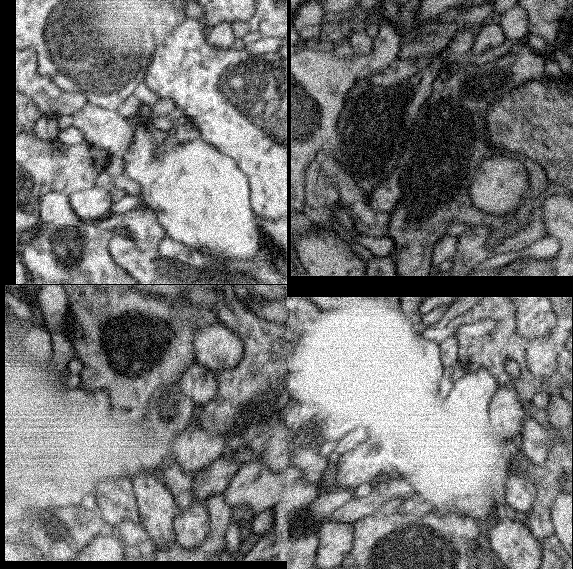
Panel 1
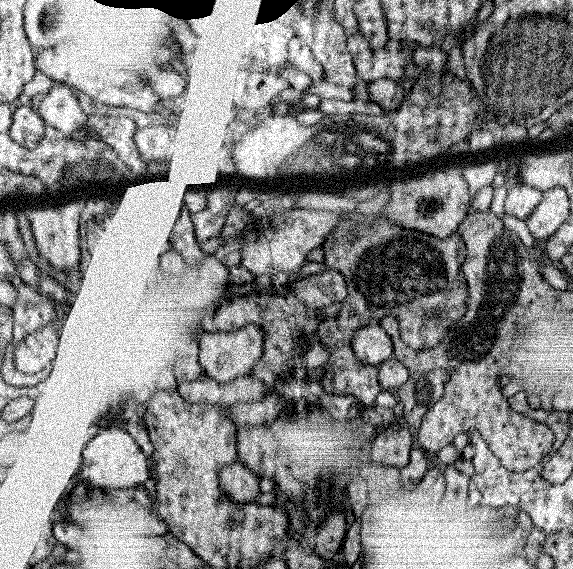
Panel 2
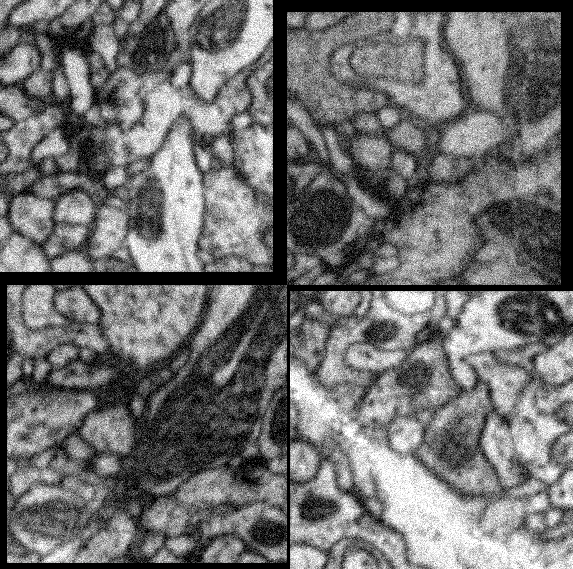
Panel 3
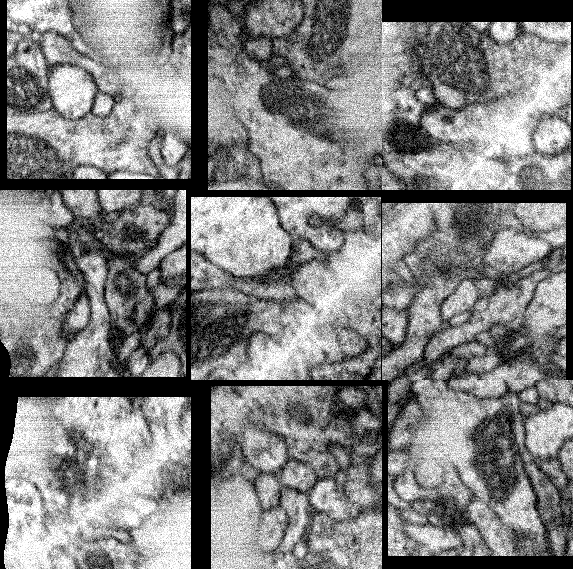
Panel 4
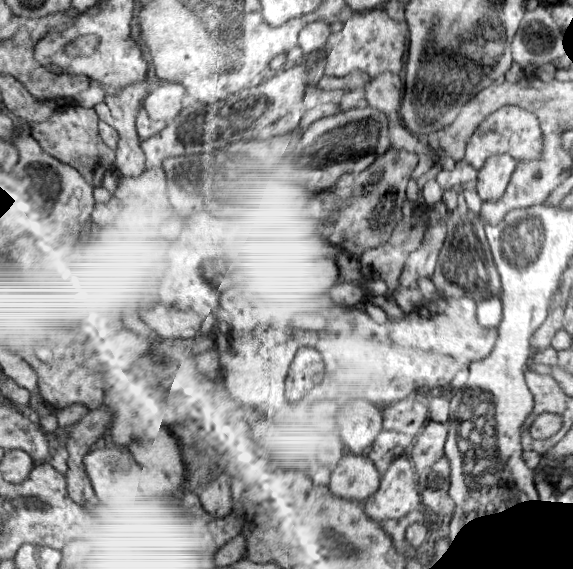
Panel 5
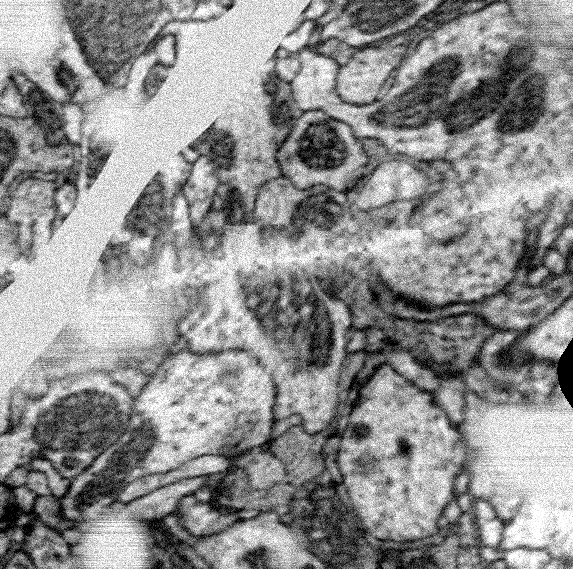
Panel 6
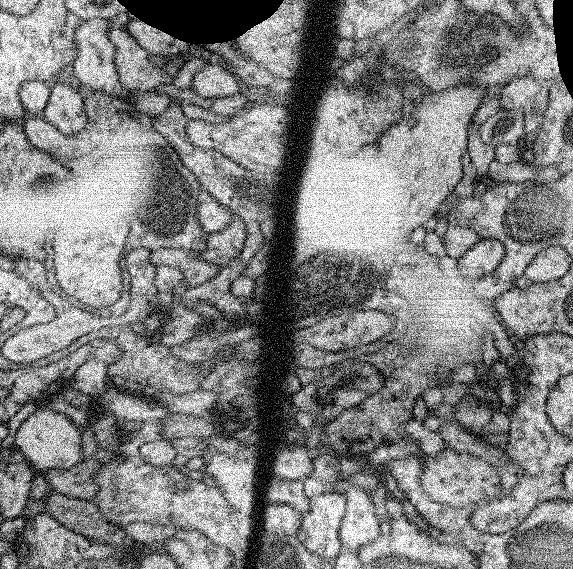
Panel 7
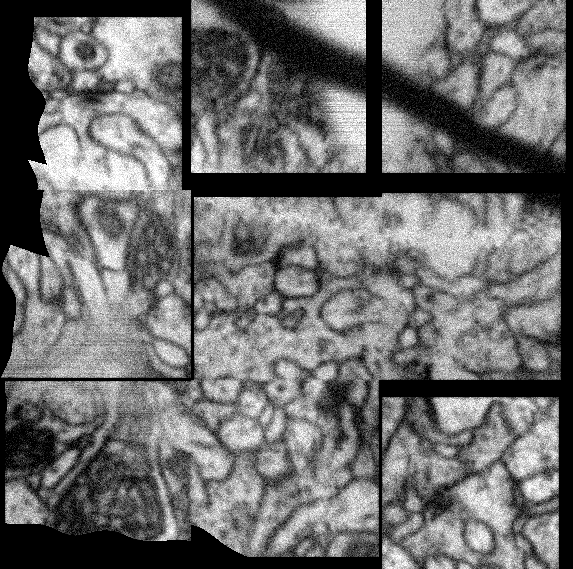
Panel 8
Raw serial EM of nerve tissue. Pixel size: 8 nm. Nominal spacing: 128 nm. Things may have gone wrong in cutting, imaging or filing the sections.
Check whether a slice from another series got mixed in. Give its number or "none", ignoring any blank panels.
6

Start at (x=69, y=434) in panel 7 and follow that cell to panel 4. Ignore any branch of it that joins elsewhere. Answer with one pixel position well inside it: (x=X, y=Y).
(x=543, y=435)

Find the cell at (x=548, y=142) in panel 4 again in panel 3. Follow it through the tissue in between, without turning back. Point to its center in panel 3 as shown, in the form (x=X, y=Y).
(x=293, y=145)

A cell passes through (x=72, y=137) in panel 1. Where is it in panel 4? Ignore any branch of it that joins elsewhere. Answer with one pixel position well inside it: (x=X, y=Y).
(x=103, y=103)

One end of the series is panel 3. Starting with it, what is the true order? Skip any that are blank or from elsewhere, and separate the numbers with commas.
3, 5, 8, 7, 2, 1, 4

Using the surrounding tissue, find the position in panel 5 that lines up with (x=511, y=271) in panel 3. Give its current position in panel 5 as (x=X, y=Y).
(x=205, y=226)

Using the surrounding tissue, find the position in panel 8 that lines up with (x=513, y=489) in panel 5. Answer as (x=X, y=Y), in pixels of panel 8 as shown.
(x=86, y=475)

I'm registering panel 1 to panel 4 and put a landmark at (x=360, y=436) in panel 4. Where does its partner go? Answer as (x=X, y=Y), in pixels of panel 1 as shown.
(x=298, y=422)

